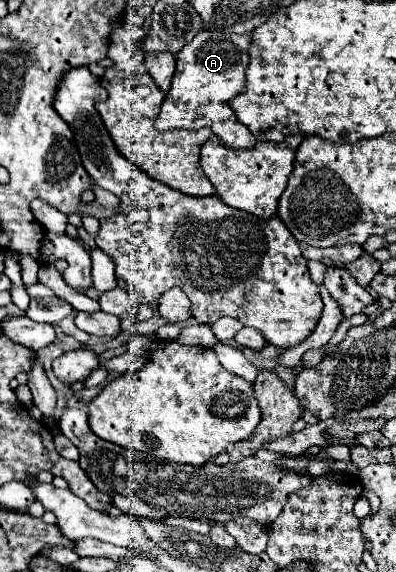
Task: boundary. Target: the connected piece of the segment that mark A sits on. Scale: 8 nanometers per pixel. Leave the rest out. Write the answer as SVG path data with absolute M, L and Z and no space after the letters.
M206 30L206 34L196 34L196 38L176 54L176 72L162 102L160 114L156 116L156 128L196 130L210 126L222 144L230 148L252 148L256 138L230 108L230 100L242 94L246 88L246 68L250 62L248 50L250 36L246 34L222 34L212 30Z

